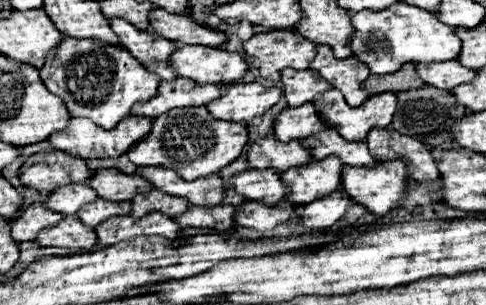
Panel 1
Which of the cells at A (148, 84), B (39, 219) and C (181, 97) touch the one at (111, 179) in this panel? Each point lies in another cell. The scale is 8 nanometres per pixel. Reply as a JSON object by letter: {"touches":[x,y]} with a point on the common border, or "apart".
{"A":"apart","B":"apart","C":"apart"}

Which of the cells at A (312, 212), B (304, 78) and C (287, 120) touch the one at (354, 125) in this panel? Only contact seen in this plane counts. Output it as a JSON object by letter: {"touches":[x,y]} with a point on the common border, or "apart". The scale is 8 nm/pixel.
{"A":"apart","B":{"touches":[321,94]},"C":{"touches":[319,114]}}

